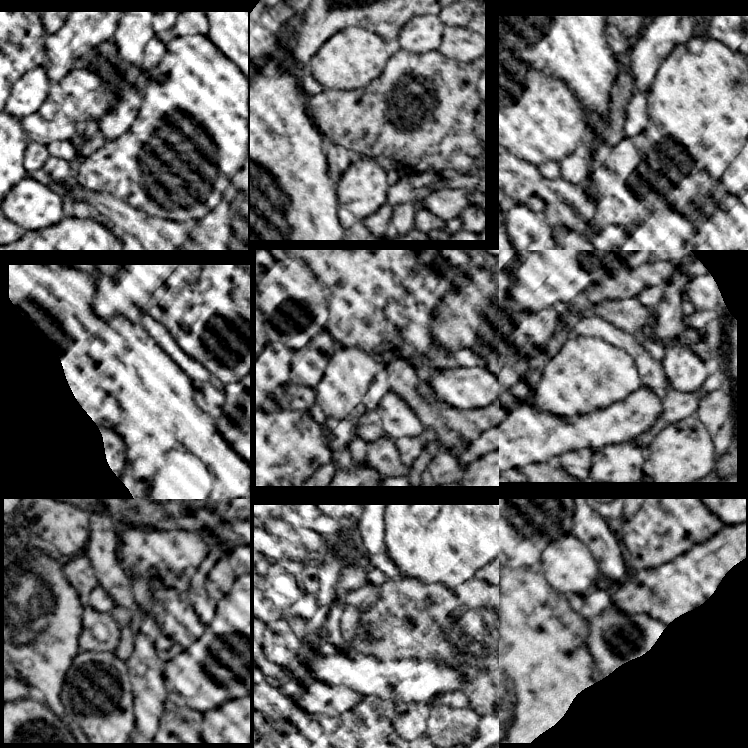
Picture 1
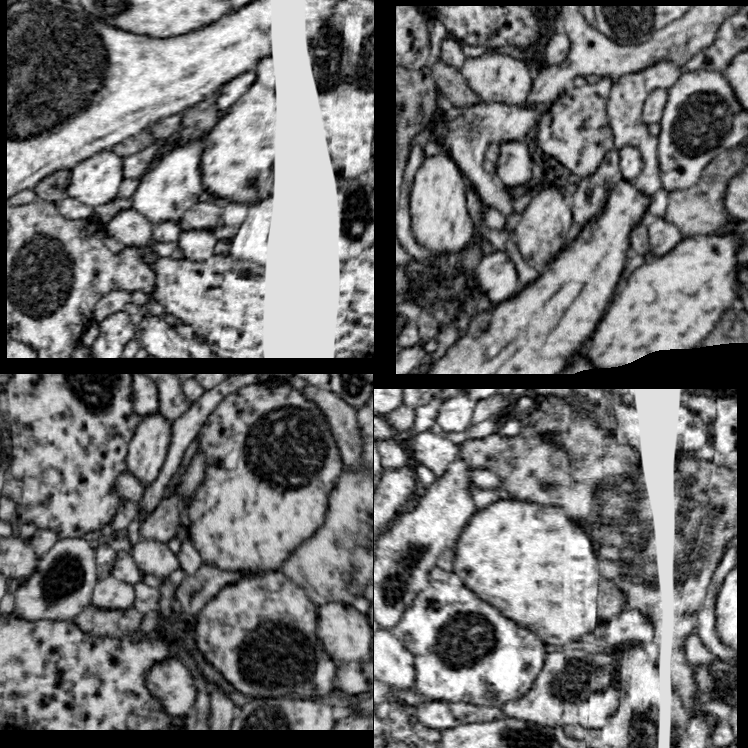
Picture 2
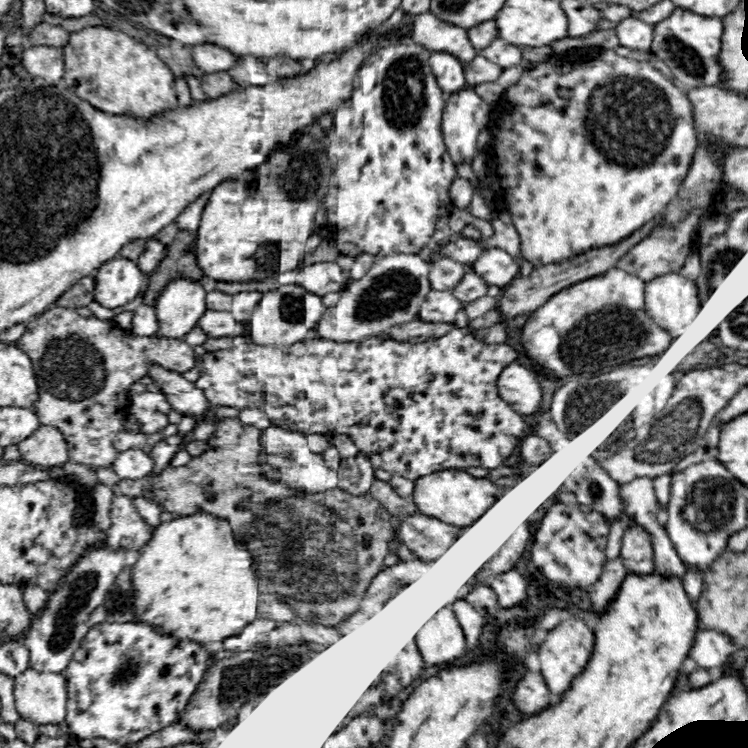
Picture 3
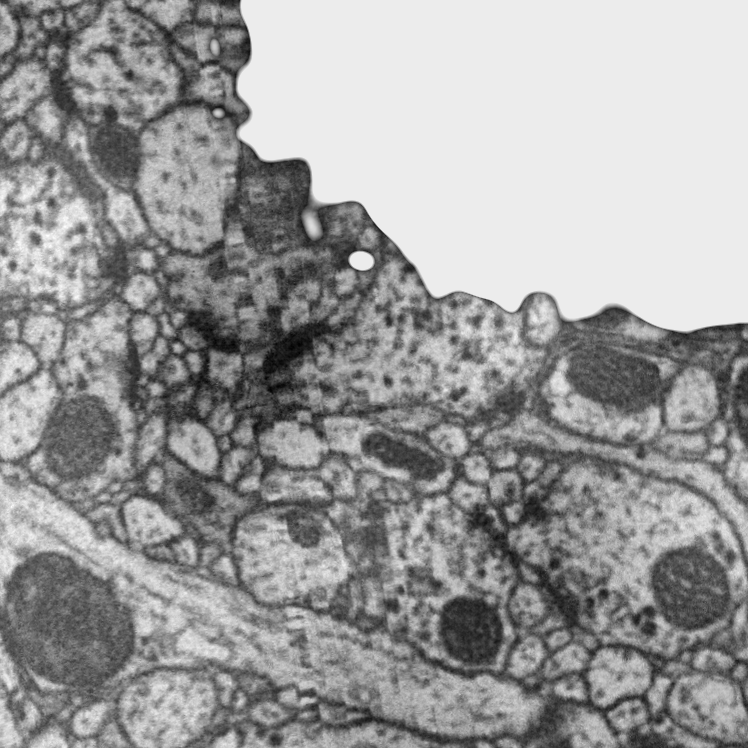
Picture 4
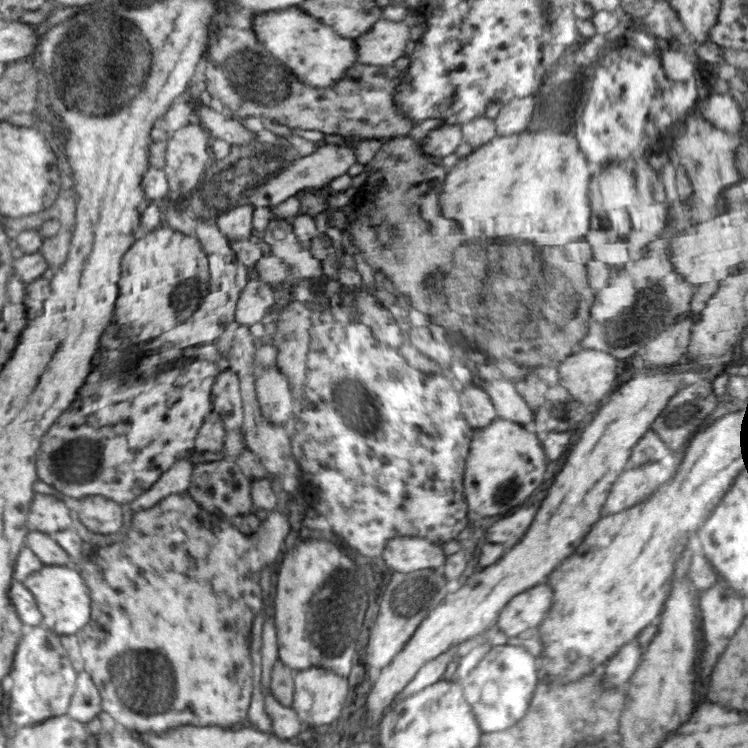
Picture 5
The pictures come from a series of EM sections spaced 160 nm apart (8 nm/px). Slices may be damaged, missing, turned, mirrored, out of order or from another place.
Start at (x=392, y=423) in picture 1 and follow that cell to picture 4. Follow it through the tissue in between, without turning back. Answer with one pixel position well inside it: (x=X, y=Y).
(x=450, y=438)

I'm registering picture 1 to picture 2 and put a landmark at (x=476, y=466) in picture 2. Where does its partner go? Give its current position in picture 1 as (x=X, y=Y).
(x=343, y=573)

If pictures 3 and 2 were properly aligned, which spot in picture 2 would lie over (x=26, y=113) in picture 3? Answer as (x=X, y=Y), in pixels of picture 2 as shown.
(x=38, y=19)

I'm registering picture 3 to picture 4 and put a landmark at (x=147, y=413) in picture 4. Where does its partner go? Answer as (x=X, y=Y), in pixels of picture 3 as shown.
(x=134, y=371)

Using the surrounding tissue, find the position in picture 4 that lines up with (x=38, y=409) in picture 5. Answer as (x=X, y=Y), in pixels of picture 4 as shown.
(x=414, y=666)

